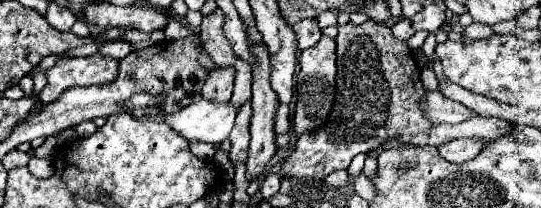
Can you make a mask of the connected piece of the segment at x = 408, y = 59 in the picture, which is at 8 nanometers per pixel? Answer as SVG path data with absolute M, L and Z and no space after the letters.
M352 22L338 26L336 36L336 54L338 54L338 74L336 74L336 102L334 112L330 114L330 120L324 128L312 134L300 136L296 142L294 152L284 160L282 164L282 176L296 178L296 180L324 180L330 172L348 168L352 158L360 152L370 152L378 148L380 144L388 140L400 140L404 144L414 146L440 146L456 138L482 138L490 140L500 134L508 134L512 130L512 124L508 120L500 118L470 118L468 122L462 122L458 126L452 124L438 124L426 122L426 116L422 114L422 98L426 96L426 88L420 80L420 68L412 56L412 50L404 40L398 40L392 34L392 28L388 24L380 22L364 22L360 26L354 26Z

